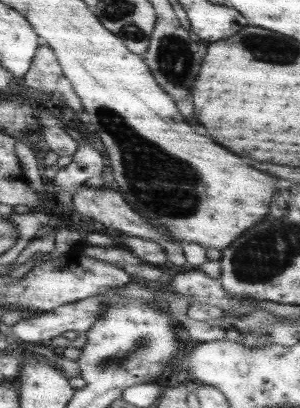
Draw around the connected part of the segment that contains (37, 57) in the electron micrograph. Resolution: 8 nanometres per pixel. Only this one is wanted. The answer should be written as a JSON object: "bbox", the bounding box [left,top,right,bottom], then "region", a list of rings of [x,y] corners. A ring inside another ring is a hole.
{"bbox":[20,43,62,93],"region":[[[40,43],[30,62],[30,67],[20,78],[26,88],[50,93],[55,90],[56,82],[62,77],[61,69],[55,60],[52,49]]]}

